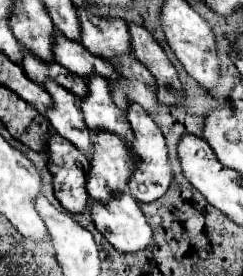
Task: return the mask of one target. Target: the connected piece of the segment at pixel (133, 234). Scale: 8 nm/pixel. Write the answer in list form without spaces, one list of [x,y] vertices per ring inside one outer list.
[[[126,191],[114,195],[108,205],[92,203],[92,219],[96,229],[108,239],[108,243],[122,253],[136,253],[154,247],[154,231],[142,213],[138,201]]]

